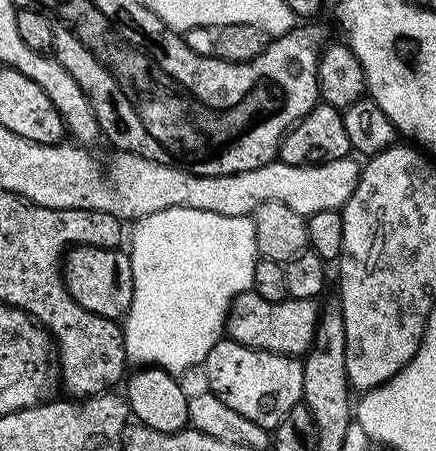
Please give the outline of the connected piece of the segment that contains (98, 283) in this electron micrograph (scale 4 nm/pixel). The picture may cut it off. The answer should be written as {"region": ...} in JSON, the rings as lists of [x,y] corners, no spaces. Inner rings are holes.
{"region":[[[76,245],[67,250],[61,264],[63,282],[69,295],[73,295],[73,299],[77,299],[85,311],[112,319],[126,318],[133,303],[133,267],[130,256],[122,248]]]}

